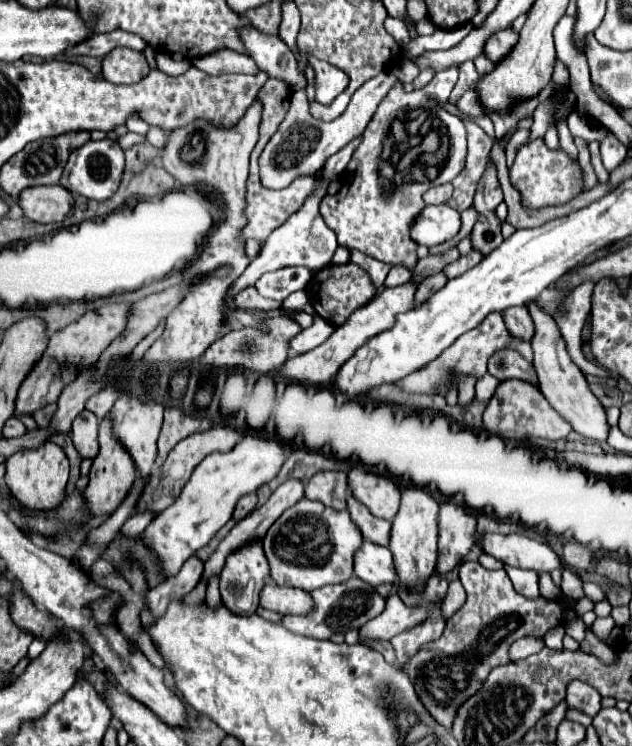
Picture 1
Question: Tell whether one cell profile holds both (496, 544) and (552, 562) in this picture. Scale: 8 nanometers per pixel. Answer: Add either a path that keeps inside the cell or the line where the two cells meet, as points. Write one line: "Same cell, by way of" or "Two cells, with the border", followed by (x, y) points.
Same cell, by way of (524, 549)

